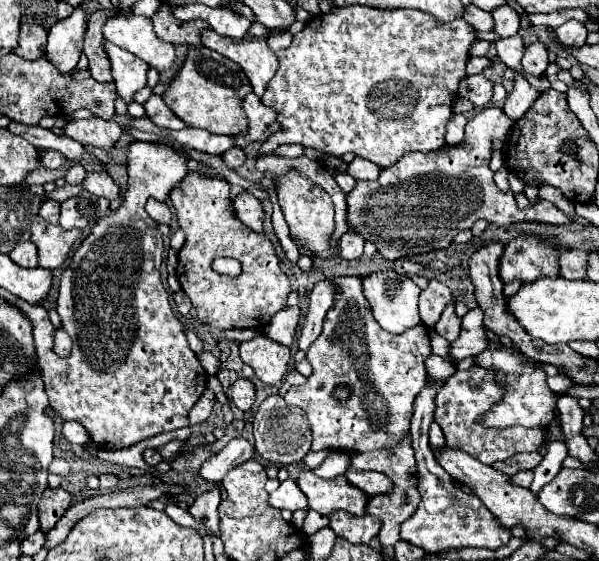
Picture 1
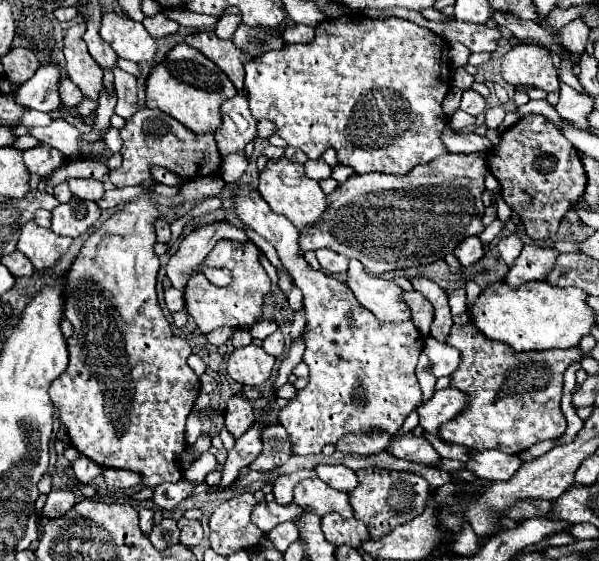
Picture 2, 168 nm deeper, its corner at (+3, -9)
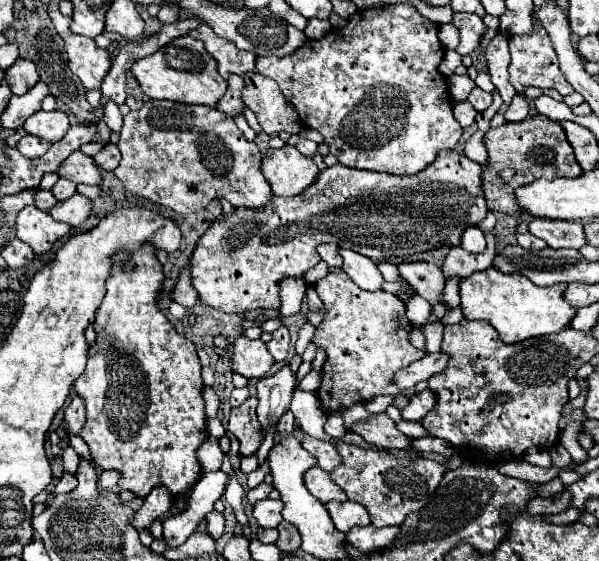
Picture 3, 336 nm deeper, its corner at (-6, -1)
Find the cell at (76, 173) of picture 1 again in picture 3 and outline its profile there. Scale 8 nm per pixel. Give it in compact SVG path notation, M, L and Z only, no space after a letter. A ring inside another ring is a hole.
M58 180L58 182L54 184L54 188L52 188L52 194L56 196L58 202L60 202L60 200L68 200L70 196L76 194L76 184L70 182L70 180Z

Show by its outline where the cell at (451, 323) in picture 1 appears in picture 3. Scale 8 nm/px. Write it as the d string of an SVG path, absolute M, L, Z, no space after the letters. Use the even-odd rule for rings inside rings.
M404 262L398 264L400 274L408 280L408 284L416 290L418 296L426 298L438 318L448 314L448 308L442 304L442 290L444 290L444 274L442 268L430 262Z

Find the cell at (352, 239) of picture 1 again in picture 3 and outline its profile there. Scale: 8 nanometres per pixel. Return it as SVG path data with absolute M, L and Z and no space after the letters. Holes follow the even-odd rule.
M320 244L320 246L316 246L316 252L320 254L320 258L330 268L340 268L342 266L342 258L338 258L338 246L336 244Z

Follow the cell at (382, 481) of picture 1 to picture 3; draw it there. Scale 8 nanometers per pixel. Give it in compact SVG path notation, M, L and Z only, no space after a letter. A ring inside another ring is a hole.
M306 434L302 438L302 446L304 446L304 450L308 450L318 460L318 466L324 468L326 472L330 472L332 466L338 464L338 452L334 450L334 446L330 442L318 440L318 438L312 438Z

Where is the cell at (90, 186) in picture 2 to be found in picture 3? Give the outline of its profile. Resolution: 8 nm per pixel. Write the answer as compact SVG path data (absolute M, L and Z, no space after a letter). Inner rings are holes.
M80 150L72 152L60 166L58 166L58 176L72 180L72 182L84 182L90 186L98 186L100 184L100 172L94 164L94 160L86 154L82 154Z

